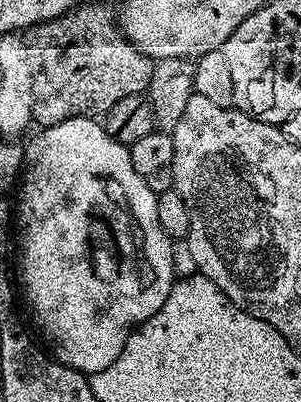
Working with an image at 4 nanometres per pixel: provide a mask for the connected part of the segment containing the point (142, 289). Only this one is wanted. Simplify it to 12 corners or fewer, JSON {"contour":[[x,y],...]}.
{"contour":[[24,145],[19,278],[61,364],[109,368],[177,280],[128,147]]}

